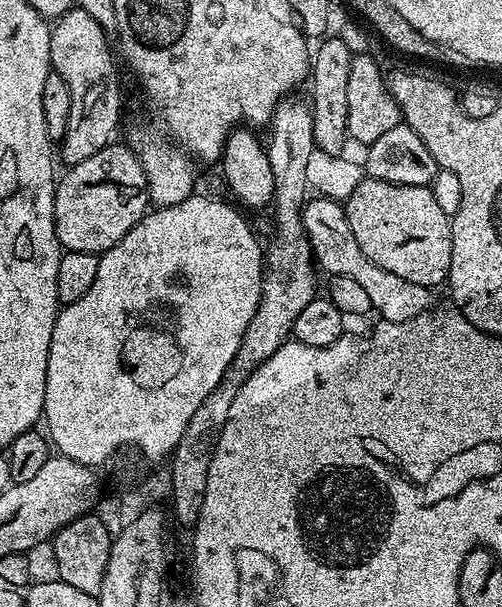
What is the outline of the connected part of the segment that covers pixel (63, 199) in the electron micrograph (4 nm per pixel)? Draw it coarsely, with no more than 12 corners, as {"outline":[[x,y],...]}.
{"outline":[[127,144],[56,182],[61,250],[104,253],[149,212]]}

